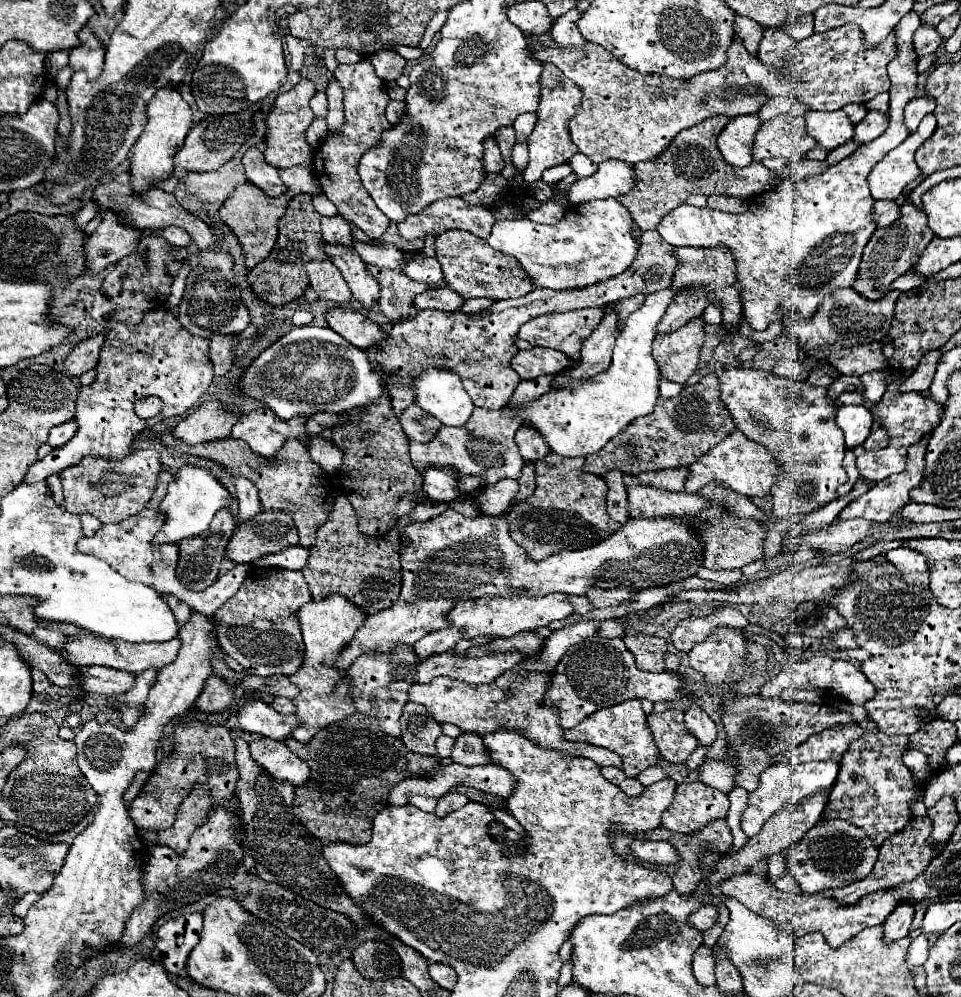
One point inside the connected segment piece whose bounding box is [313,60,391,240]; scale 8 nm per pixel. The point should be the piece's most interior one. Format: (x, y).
(335, 164)

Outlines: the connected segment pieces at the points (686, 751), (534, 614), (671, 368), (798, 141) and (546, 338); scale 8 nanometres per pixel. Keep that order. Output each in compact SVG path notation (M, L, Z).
M683 710L657 712L651 714L647 720L659 754L667 762L683 764L699 746L699 740L695 740L695 736L691 736L691 732L687 732L685 728Z
M547 594L541 598L527 598L527 596L507 596L507 598L479 598L479 600L465 600L459 602L449 614L447 620L451 628L457 628L465 640L475 640L479 636L489 638L509 638L523 630L535 630L547 626L551 622L563 620L573 614L571 604L567 602L565 594Z
M693 318L677 332L657 336L653 340L653 358L663 378L685 384L687 378L697 370L701 344L703 344L701 318Z
M783 114L759 128L753 144L753 160L777 156L799 162L815 146L815 140L805 132L805 120Z
M581 308L581 310L571 310L571 312L551 312L533 318L523 324L518 332L518 337L526 340L534 346L543 346L559 350L569 356L569 360L579 360L579 352L583 342L591 336L591 332L599 326L603 318L601 308Z

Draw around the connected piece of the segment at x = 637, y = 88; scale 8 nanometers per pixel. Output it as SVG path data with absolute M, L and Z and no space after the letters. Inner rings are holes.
M849 24L813 34L795 45L789 66L779 69L751 56L743 48L743 40L735 36L727 50L727 62L721 68L697 74L691 80L643 76L621 64L603 46L591 42L583 48L545 48L535 44L535 56L541 62L555 64L583 90L579 112L569 122L571 138L579 152L591 156L595 162L619 158L637 164L651 162L661 156L681 130L687 130L705 118L717 114L731 118L755 114L775 96L797 98L813 110L841 110L845 104L865 104L879 92L889 90L887 64L897 52L893 34L889 34L879 48L867 50L861 44L861 30Z

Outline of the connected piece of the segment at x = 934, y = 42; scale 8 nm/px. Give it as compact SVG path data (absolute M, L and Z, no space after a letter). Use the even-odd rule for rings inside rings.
M919 26L917 32L915 32L915 36L913 36L913 46L915 46L917 58L933 54L939 48L941 42L943 42L943 38L937 34L935 28L931 28L931 26Z

